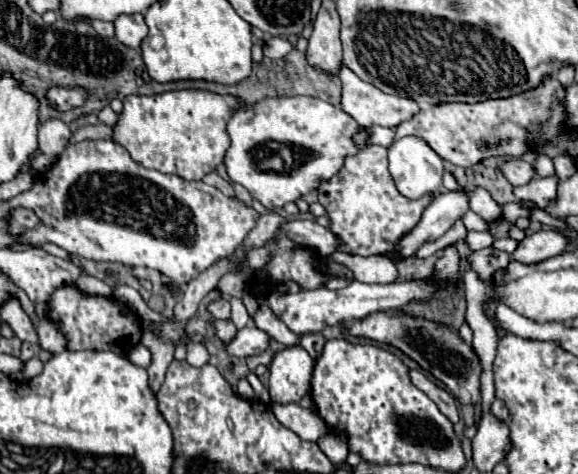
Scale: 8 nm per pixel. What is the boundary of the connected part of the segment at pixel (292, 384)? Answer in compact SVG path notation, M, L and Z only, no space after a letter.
M301 346L275 354L269 366L269 396L273 404L299 402L311 392L311 366L315 360Z

